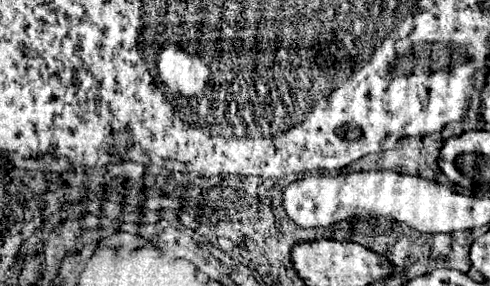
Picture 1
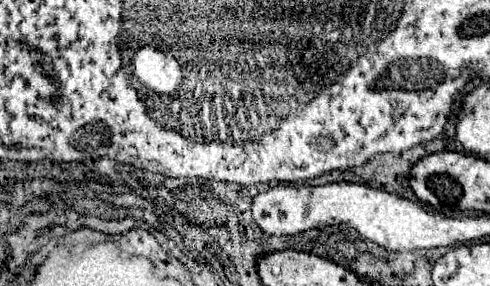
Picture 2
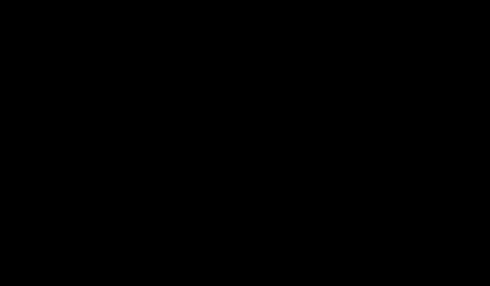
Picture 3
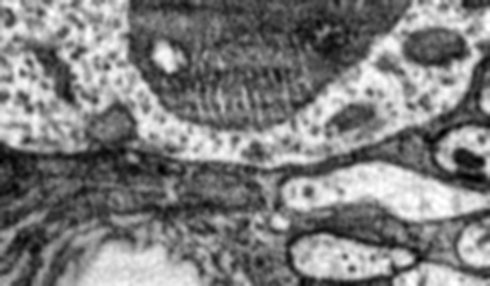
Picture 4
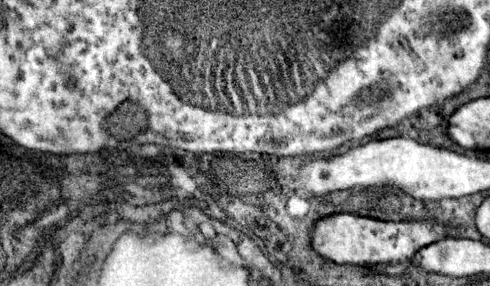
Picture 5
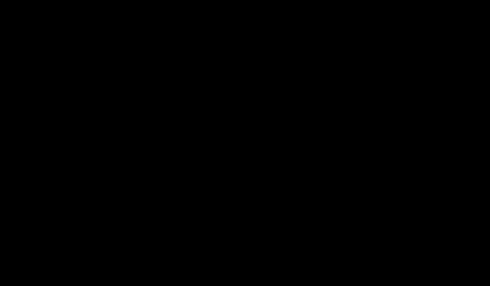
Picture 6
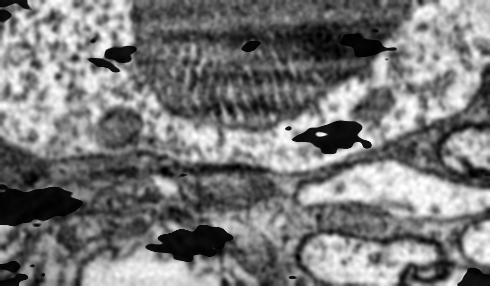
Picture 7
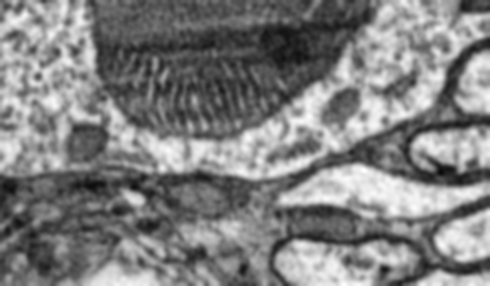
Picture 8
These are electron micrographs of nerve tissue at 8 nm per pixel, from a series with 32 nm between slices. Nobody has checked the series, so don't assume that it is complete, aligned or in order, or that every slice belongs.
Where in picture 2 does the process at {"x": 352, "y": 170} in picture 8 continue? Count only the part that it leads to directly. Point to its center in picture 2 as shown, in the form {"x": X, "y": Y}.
{"x": 395, "y": 224}

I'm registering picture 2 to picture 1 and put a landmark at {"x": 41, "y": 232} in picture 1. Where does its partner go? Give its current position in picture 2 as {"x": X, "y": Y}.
{"x": 5, "y": 220}

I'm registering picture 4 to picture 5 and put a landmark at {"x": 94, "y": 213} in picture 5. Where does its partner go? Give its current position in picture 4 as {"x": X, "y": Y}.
{"x": 76, "y": 218}

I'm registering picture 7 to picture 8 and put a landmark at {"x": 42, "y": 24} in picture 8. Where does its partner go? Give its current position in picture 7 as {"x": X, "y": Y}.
{"x": 82, "y": 7}

